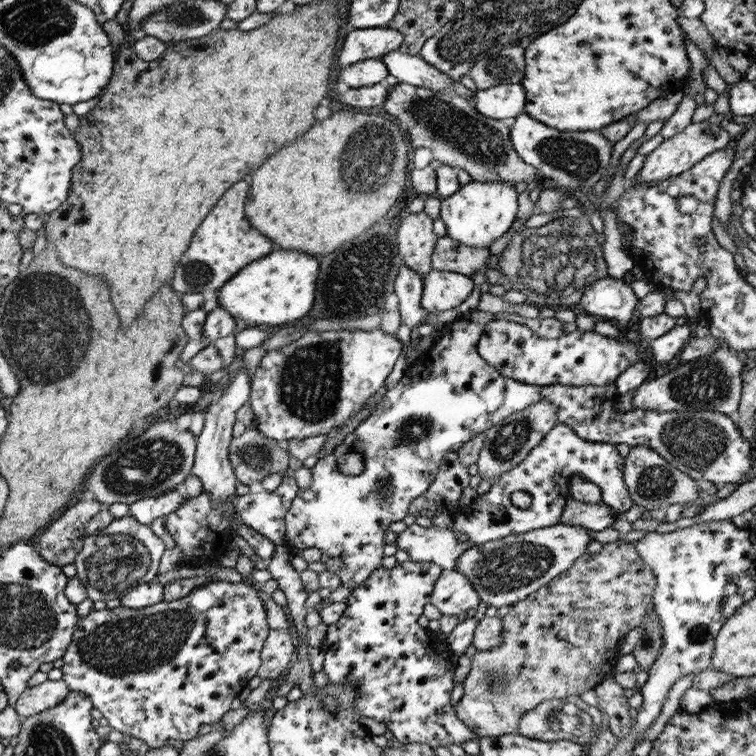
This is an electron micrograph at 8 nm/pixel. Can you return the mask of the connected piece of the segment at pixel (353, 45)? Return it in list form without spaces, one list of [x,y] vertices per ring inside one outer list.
[[[394,28],[354,29],[344,38],[338,55],[338,66],[368,59],[380,59],[392,50],[399,50],[402,40],[404,35]]]

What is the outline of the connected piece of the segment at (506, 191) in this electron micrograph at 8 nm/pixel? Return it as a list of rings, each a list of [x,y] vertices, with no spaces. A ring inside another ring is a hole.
[[[470,180],[458,192],[441,202],[440,218],[450,238],[472,248],[490,248],[500,236],[511,230],[518,212],[518,192],[510,182]]]

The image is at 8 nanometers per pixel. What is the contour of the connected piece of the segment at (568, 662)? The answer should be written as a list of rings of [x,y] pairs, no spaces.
[[[618,538],[616,542],[604,545],[600,552],[594,555],[587,552],[580,554],[580,558],[577,558],[576,562],[573,563],[573,566],[569,570],[552,578],[551,582],[544,584],[544,586],[540,586],[536,592],[532,592],[532,594],[529,594],[524,600],[510,605],[509,612],[501,618],[501,642],[494,648],[477,652],[471,657],[470,671],[463,680],[464,693],[458,701],[458,705],[454,708],[455,714],[478,737],[502,736],[508,733],[517,732],[520,718],[522,718],[528,710],[533,710],[538,704],[550,699],[580,696],[583,692],[593,689],[605,678],[612,676],[612,670],[614,670],[615,661],[618,658],[618,652],[620,652],[620,646],[628,632],[634,630],[636,626],[640,626],[642,617],[644,617],[646,613],[650,613],[652,609],[655,609],[655,588],[656,580],[653,571],[642,561],[642,558],[640,558],[638,552],[636,552],[634,543],[628,543],[625,540],[622,540],[622,538]]]

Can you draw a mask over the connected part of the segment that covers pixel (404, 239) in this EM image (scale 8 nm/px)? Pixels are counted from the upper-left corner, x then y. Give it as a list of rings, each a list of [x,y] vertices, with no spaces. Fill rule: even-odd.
[[[424,211],[410,213],[397,231],[398,252],[405,266],[421,275],[428,274],[433,269],[432,252],[439,238],[433,230],[434,222]]]

